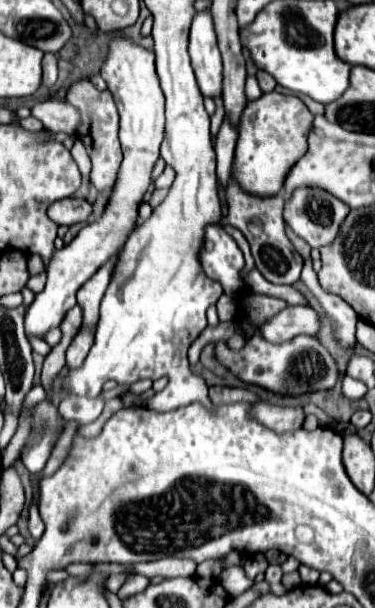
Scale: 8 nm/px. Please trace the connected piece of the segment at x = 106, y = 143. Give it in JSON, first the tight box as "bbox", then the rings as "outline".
{"bbox":[67,78,123,190],"outline":[[[83,78],[79,82],[73,82],[67,90],[67,100],[81,112],[81,128],[77,138],[85,144],[87,154],[93,162],[93,170],[91,170],[91,182],[97,190],[105,190],[111,188],[115,184],[117,172],[119,172],[119,164],[123,160],[121,154],[121,146],[119,146],[119,114],[115,110],[115,102],[111,92],[99,92],[91,80]]]}

